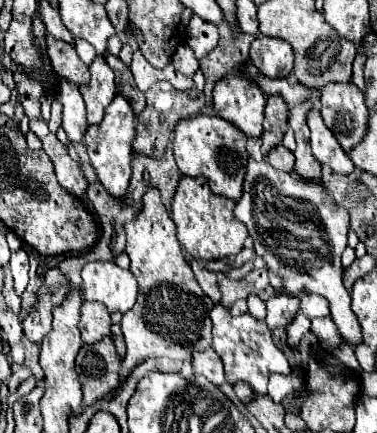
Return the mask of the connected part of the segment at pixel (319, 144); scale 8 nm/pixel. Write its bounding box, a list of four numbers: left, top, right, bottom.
[306,107,354,175]

